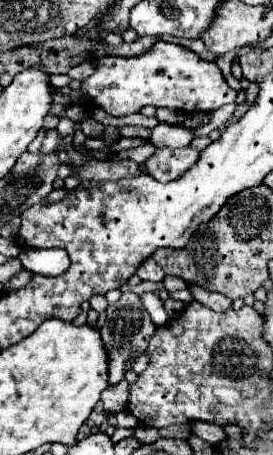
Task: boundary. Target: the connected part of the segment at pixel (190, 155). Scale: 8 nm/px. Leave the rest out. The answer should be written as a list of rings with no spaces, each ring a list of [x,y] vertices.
[[[185,146],[185,148],[157,148],[143,164],[145,172],[151,174],[159,182],[177,180],[185,170],[189,170],[199,160],[199,150]]]

